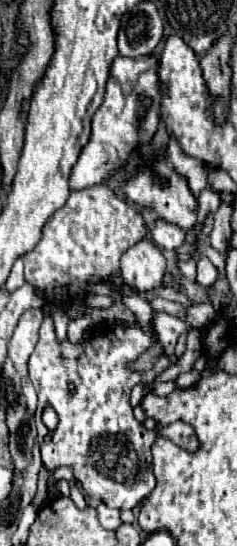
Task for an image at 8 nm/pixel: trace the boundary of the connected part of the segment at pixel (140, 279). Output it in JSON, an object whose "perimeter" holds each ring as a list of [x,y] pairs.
{"perimeter":[[[144,239],[122,255],[120,271],[122,279],[128,285],[140,291],[150,291],[162,285],[162,277],[166,273],[166,259],[152,241]]]}

